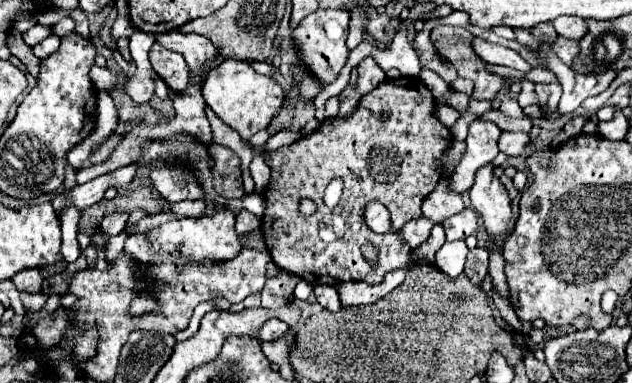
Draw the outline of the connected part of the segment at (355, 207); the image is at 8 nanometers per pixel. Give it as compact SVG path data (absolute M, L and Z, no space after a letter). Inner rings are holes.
M413 77L385 79L381 85L377 85L373 91L361 97L357 111L349 119L329 117L311 135L295 141L293 145L263 155L265 163L271 169L271 179L263 191L267 207L261 217L261 231L273 263L279 269L299 275L311 285L323 283L333 287L345 281L365 281L369 285L379 285L389 271L405 267L409 257L405 257L407 253L403 253L403 241L399 239L399 229L407 221L417 219L421 215L423 199L439 183L439 169L441 169L439 159L443 155L443 149L447 149L447 145L451 143L449 129L439 123L439 119L433 115L433 109L435 99L421 79ZM333 179L343 181L343 193L335 207L327 207L323 195ZM303 197L309 197L317 205L315 215L307 219L299 215L299 199ZM369 201L379 201L389 209L393 223L391 233L377 235L365 225L363 209ZM363 243L373 243L379 249L377 269L371 269L369 263L361 257Z

